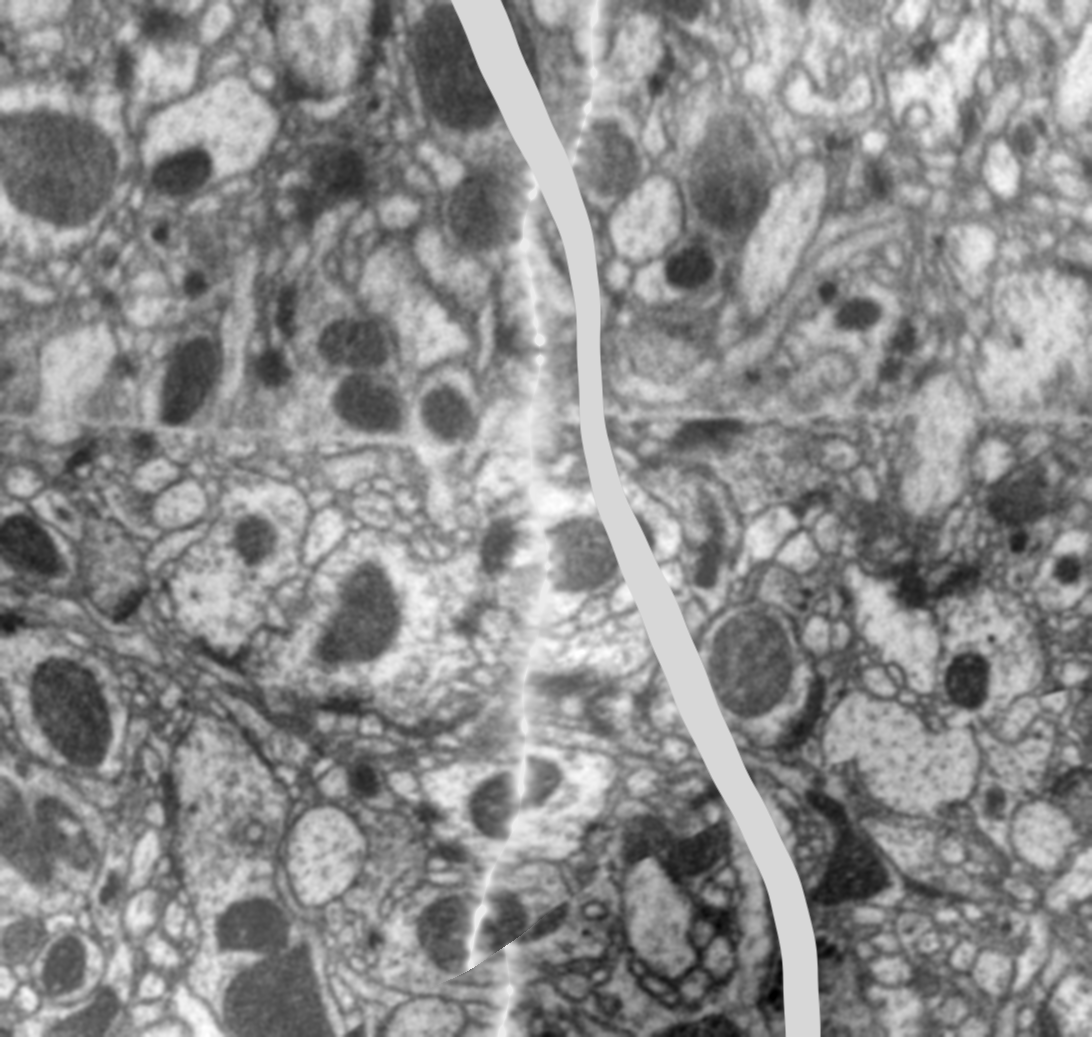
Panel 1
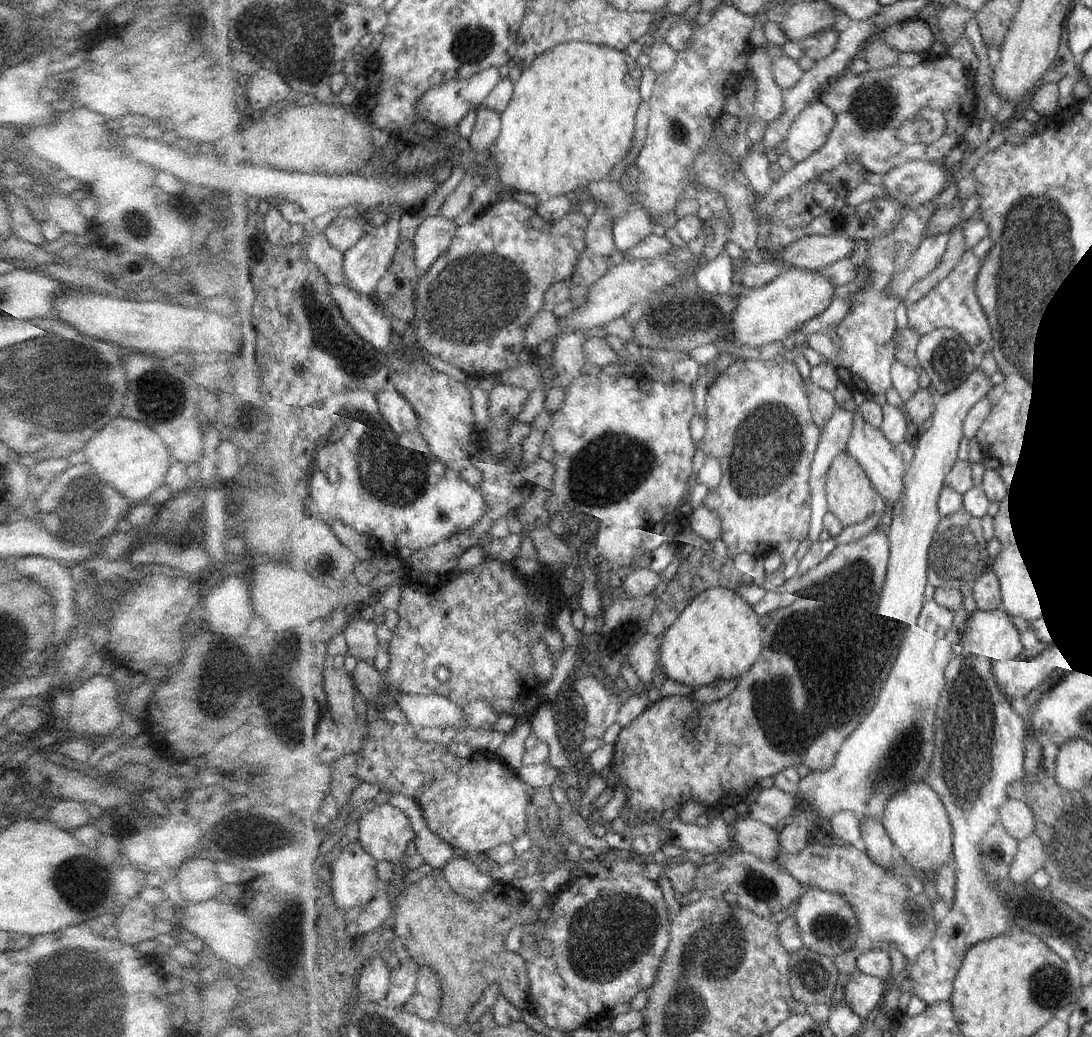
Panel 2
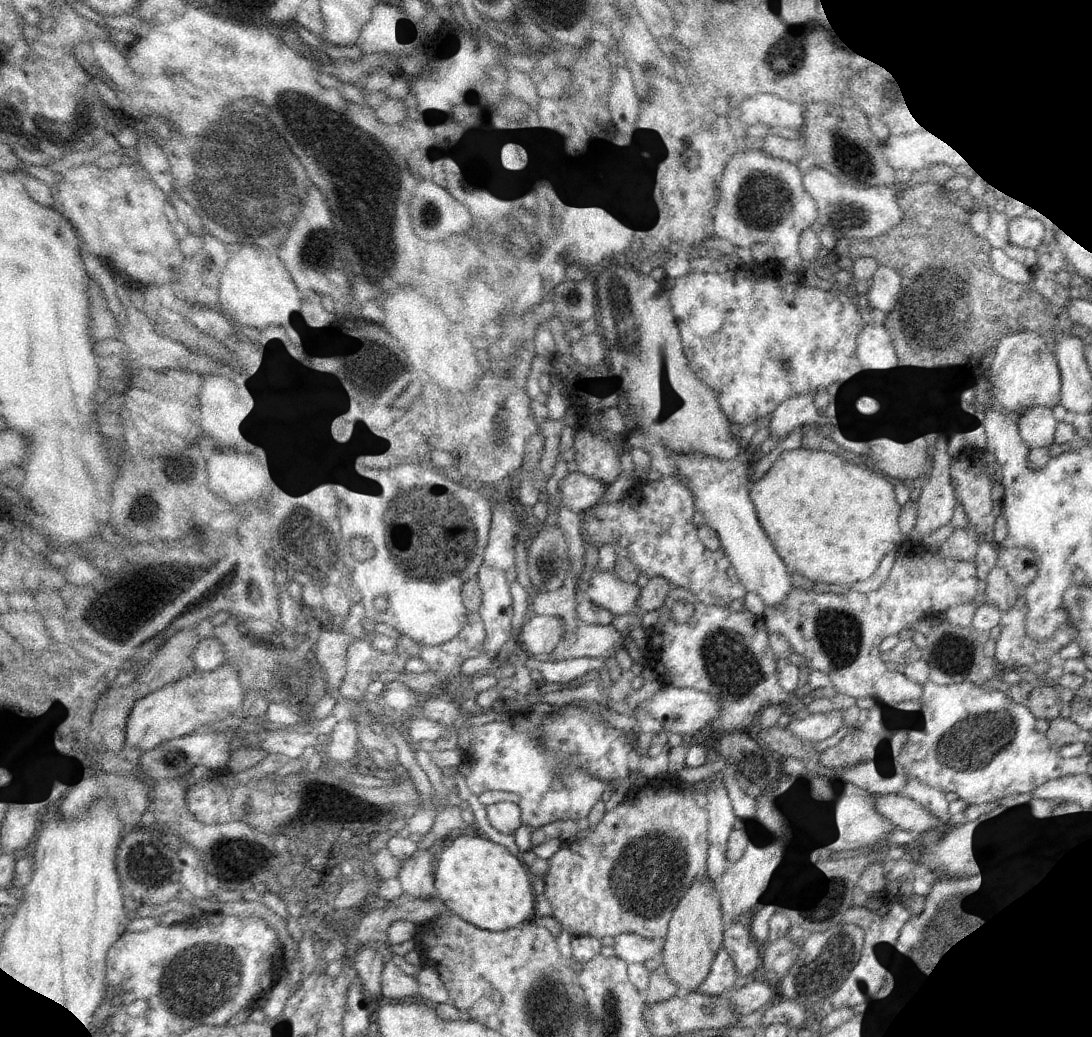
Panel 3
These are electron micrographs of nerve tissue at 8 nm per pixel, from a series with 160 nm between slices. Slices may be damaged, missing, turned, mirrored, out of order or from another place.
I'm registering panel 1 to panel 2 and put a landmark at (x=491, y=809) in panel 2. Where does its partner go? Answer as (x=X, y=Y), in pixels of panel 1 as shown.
(x=207, y=608)

